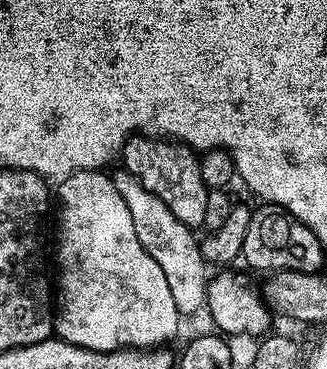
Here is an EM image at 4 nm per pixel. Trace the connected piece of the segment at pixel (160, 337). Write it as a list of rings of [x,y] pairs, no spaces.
[[[106,171],[75,172],[71,176],[62,177],[59,188],[59,268],[63,273],[57,276],[57,307],[53,312],[53,332],[56,337],[69,342],[78,348],[85,350],[97,350],[98,352],[112,352],[118,348],[158,348],[166,345],[179,332],[181,315],[175,302],[173,291],[169,290],[168,279],[157,262],[145,252],[133,230],[133,219],[128,206],[125,206],[125,198],[117,192],[112,177]]]

